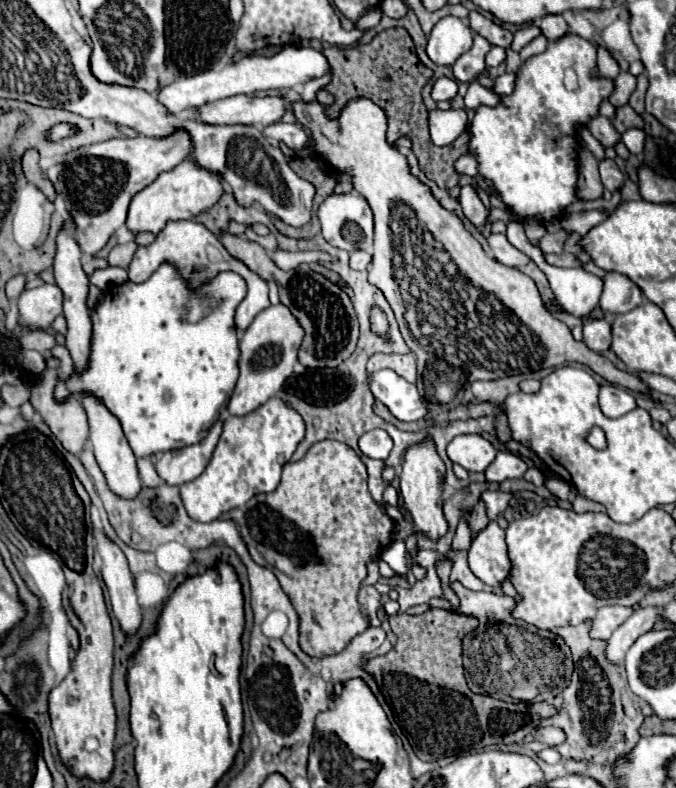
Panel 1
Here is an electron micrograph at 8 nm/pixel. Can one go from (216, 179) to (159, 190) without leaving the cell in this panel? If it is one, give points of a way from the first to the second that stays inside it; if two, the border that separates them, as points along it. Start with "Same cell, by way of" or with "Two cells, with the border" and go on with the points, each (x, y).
Same cell, by way of (161, 185)

